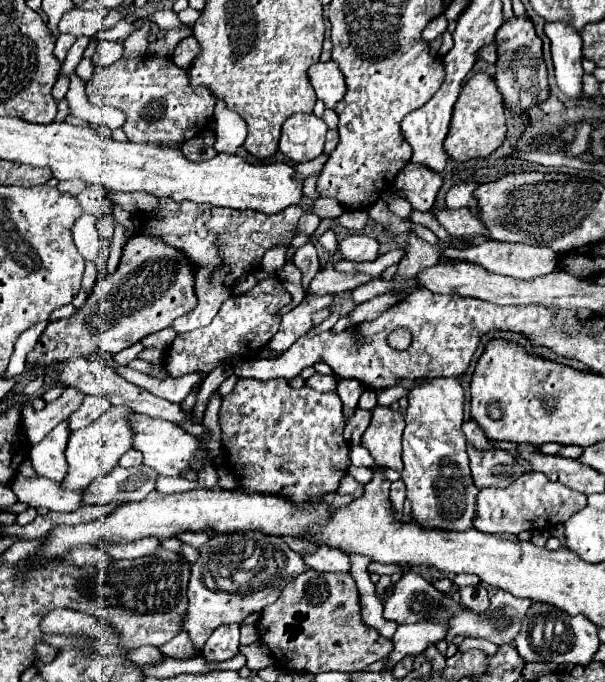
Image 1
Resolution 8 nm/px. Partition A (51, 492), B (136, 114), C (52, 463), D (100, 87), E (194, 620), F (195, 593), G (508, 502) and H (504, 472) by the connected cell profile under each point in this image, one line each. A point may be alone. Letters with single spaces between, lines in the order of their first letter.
A
B D
C
E F
G
H

